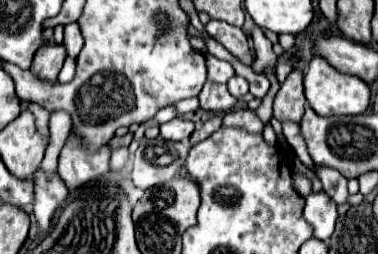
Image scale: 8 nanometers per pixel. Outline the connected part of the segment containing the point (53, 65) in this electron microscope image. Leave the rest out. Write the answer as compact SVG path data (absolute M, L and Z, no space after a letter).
M46 43L42 45L36 55L34 55L34 63L32 63L32 71L38 73L40 77L48 79L48 81L56 81L64 59L68 57L64 45L56 45L56 43Z

